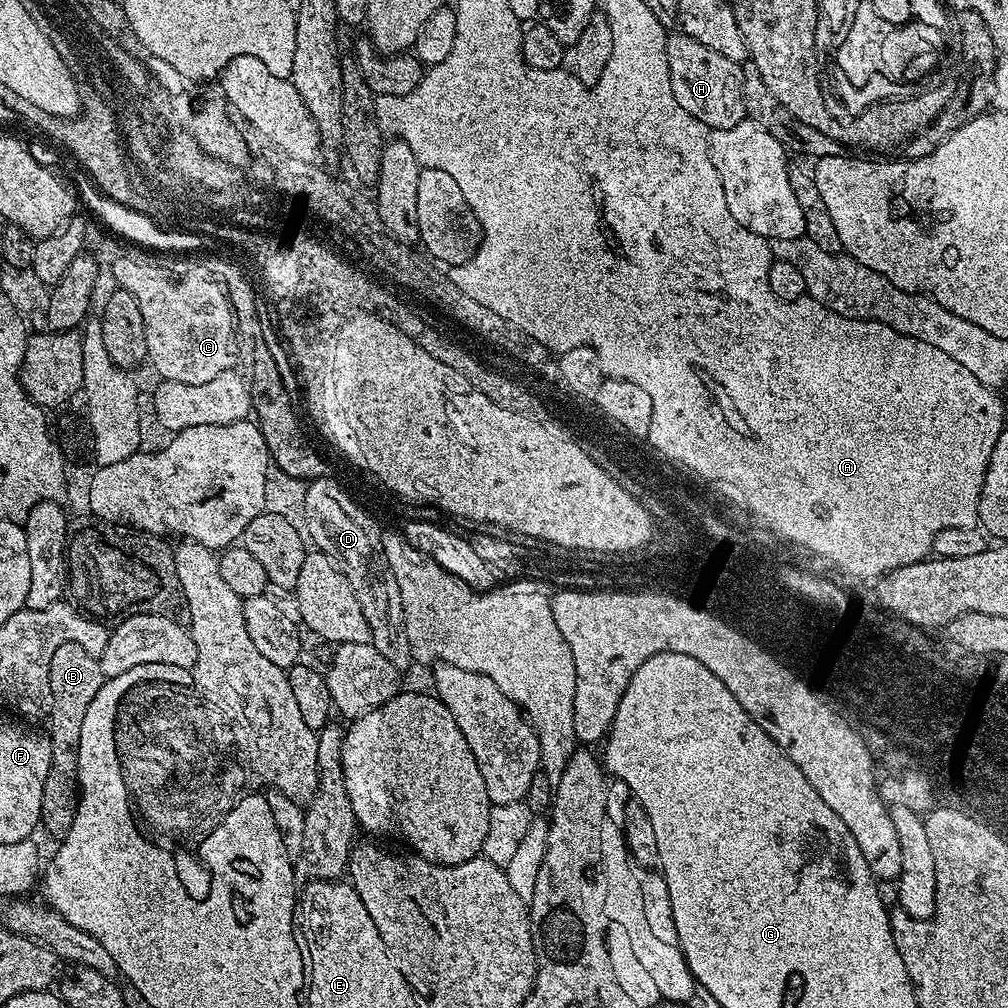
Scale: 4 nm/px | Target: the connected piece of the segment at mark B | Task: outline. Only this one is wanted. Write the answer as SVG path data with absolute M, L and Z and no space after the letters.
M66 642L54 650L48 667L48 695L50 711L46 735L52 741L52 765L46 774L46 786L42 786L42 810L40 824L50 835L62 838L74 822L78 803L76 778L76 751L82 734L82 718L86 718L86 706L98 694L106 677L102 674L99 659L83 643Z

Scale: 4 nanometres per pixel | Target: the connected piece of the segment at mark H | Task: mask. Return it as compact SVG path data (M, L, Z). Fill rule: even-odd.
M677 34L665 39L664 62L670 74L670 90L672 96L678 98L678 106L682 106L686 114L698 118L705 128L726 130L746 119L742 98L744 73L737 61L722 58L718 50L710 50L694 38Z

